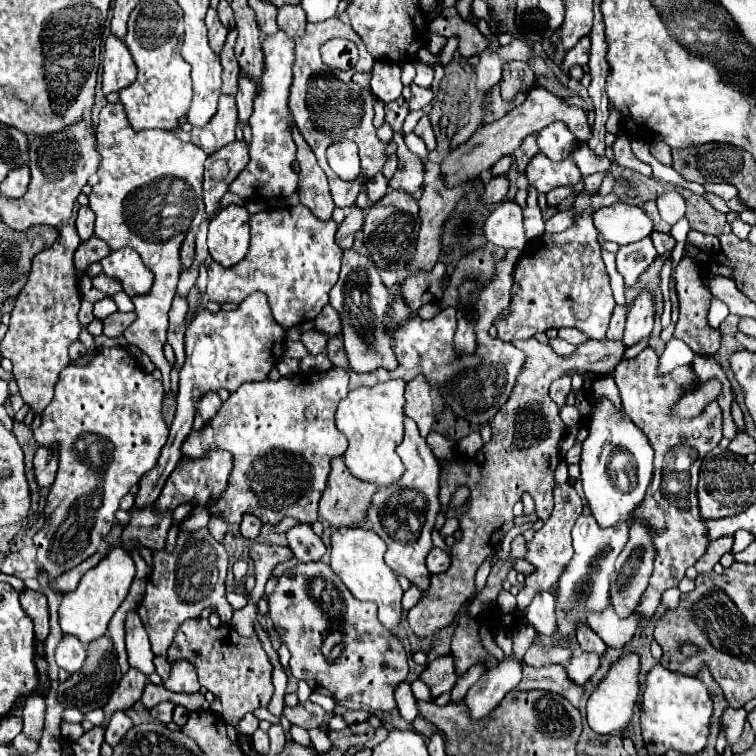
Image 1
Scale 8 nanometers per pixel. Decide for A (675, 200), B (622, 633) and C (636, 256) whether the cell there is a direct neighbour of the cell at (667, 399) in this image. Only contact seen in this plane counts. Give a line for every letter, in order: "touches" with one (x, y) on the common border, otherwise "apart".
A: apart
B: touches (638, 616)
C: apart

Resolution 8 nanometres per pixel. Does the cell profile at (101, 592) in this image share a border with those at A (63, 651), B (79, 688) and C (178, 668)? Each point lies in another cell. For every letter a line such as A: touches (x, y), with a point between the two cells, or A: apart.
A: touches (75, 635)
B: touches (95, 639)
C: apart

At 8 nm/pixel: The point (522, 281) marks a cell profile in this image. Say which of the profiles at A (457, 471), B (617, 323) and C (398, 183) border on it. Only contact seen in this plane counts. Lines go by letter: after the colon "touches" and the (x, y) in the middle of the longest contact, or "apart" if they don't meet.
A: touches (522, 339)
B: touches (609, 321)
C: apart

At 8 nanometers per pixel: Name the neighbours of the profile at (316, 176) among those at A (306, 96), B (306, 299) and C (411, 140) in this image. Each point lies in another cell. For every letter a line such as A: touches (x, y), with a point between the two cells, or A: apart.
A: touches (318, 164)
B: touches (315, 215)
C: apart

